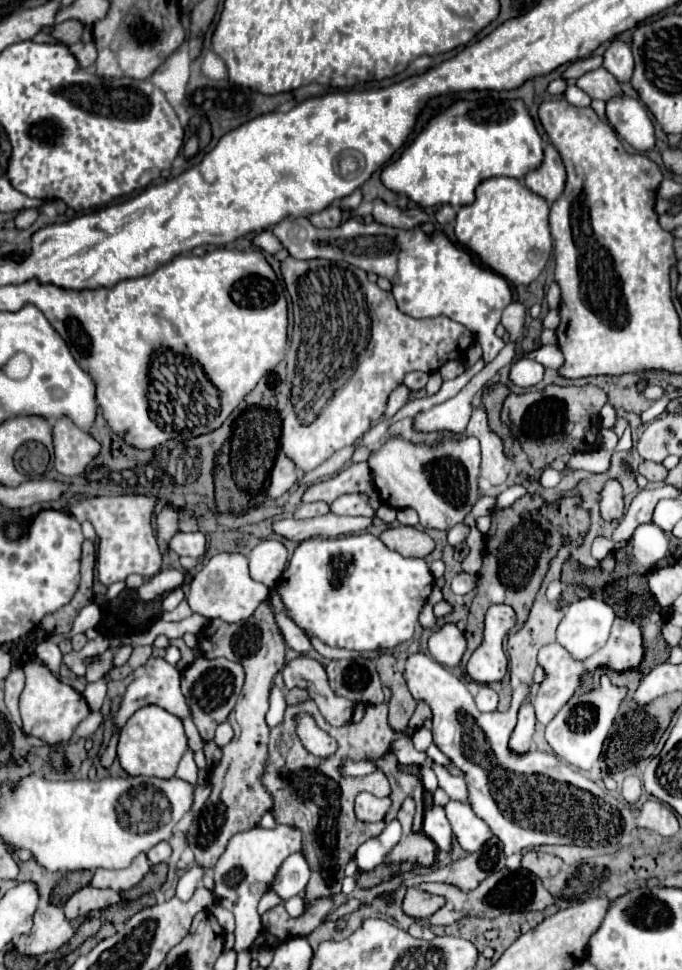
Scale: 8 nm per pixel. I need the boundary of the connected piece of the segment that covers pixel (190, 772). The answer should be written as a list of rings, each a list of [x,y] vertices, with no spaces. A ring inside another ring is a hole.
[[[188,750],[182,760],[180,760],[180,766],[178,766],[178,772],[176,776],[184,782],[190,782],[190,784],[198,784],[198,768],[194,764],[194,752]]]

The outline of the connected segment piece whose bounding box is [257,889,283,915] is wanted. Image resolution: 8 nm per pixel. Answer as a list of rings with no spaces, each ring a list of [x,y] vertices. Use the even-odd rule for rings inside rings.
[[[270,889],[261,898],[257,908],[258,913],[262,915],[270,908],[281,904],[281,902],[283,902],[281,898],[272,889]]]

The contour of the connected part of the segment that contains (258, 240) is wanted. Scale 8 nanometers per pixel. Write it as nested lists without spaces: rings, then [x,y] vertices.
[[[264,230],[262,234],[258,234],[258,236],[254,238],[254,246],[260,248],[260,250],[264,250],[264,252],[270,252],[270,254],[276,254],[276,252],[280,252],[280,250],[284,248],[284,246],[280,244],[280,240],[274,236],[272,230]]]

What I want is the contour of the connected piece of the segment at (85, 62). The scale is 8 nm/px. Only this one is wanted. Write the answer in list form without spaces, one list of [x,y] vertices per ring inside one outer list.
[[[82,42],[72,44],[72,46],[70,46],[70,52],[76,56],[80,68],[84,68],[84,70],[86,70],[86,68],[92,68],[94,62],[96,62],[96,48],[94,48],[92,42],[90,42],[90,44],[82,44]]]

